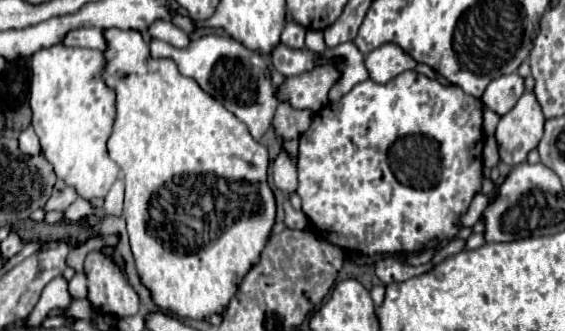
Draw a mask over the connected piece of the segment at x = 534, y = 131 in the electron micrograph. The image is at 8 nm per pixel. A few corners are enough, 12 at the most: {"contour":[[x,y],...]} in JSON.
{"contour":[[533,93],[499,119],[501,163],[527,159],[543,135]]}

